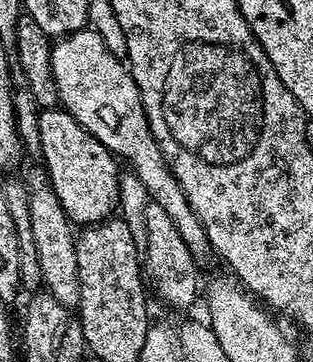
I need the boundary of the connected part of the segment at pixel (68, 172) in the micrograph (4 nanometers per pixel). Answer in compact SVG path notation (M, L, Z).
M43 109L39 130L45 173L71 223L85 228L106 221L118 210L119 159L64 109Z

